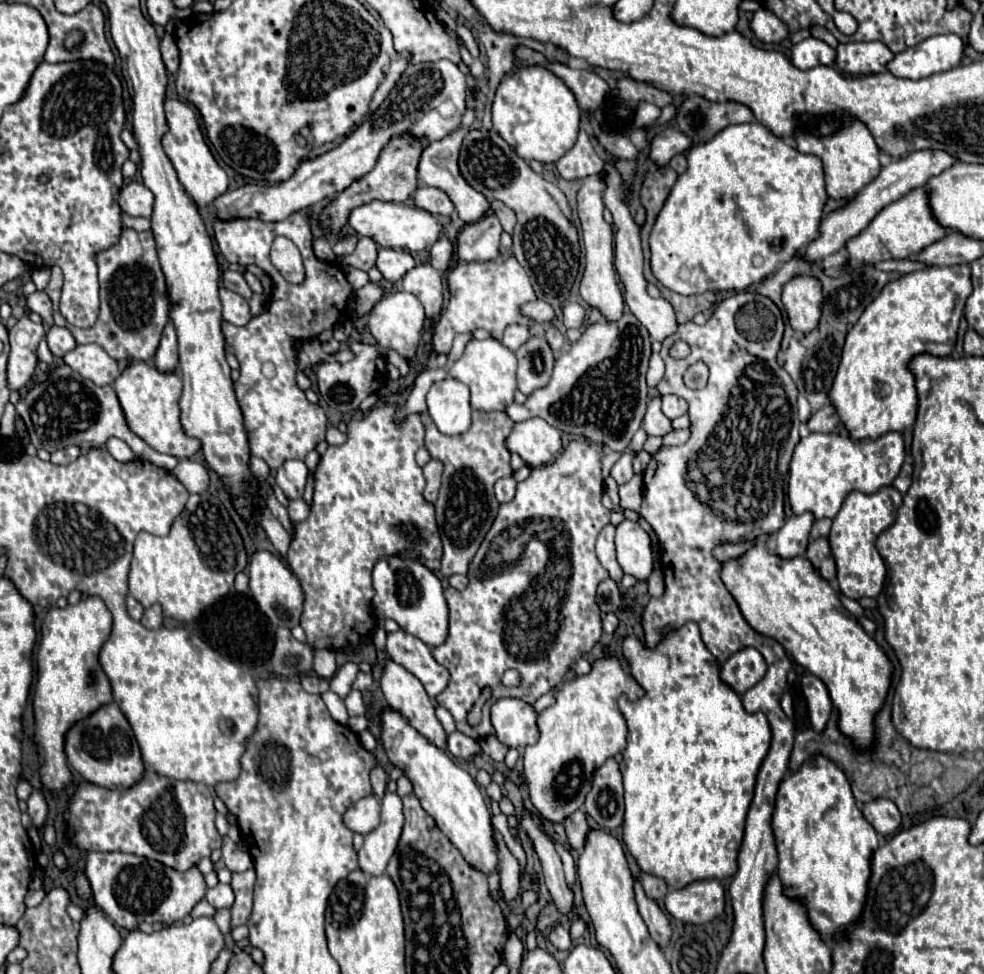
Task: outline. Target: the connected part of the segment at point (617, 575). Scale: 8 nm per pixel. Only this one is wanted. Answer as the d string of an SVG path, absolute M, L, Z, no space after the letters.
M608 523L602 533L598 535L598 541L596 541L596 555L600 559L600 563L608 569L610 577L614 581L620 581L622 579L622 569L616 561L616 545L614 545L614 535L616 535L616 527L612 523Z

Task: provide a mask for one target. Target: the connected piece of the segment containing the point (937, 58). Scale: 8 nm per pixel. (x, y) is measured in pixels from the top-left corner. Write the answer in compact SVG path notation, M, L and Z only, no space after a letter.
M934 35L914 47L896 53L886 69L904 79L924 79L956 67L962 59L964 43L958 35Z

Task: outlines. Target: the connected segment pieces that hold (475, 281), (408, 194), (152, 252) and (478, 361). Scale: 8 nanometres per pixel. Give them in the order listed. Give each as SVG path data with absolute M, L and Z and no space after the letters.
M512 255L500 256L496 261L486 261L486 263L460 261L448 273L448 289L450 289L450 303L442 313L440 323L436 325L432 337L432 345L436 353L448 353L452 347L452 339L458 333L474 331L478 327L484 327L492 331L496 337L500 337L508 325L522 321L520 305L536 299L526 271Z
M398 133L390 139L390 143L382 149L374 169L366 173L364 177L356 179L350 187L340 191L322 211L320 211L320 225L324 231L330 231L332 235L340 237L342 229L348 225L350 211L354 207L372 203L372 201L384 201L384 203L406 203L412 199L412 195L418 189L418 163L422 151L428 147L426 137L416 137L412 133Z
M124 229L118 245L100 253L100 313L96 325L90 329L80 329L68 323L60 309L60 287L62 271L52 271L48 287L44 289L54 303L54 323L66 325L78 343L98 343L116 361L146 361L150 363L162 331L168 323L168 293L164 283L164 273L156 257L156 243L150 231L138 233L134 229Z
M472 339L466 345L464 355L450 367L450 377L468 385L470 389L470 405L480 411L504 411L510 403L514 403L516 391L516 355L508 351L496 339Z

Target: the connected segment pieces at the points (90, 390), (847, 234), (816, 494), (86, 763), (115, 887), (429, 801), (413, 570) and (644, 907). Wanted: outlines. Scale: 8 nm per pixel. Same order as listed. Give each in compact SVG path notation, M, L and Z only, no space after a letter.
M64 363L54 367L44 379L44 383L38 383L32 389L28 389L16 403L16 411L26 423L30 443L36 449L46 449L48 453L54 453L68 445L76 445L82 451L88 451L94 447L102 447L108 437L118 437L130 445L136 457L148 459L150 463L156 463L158 467L164 467L170 471L178 463L176 457L160 455L158 451L152 451L142 439L136 439L136 435L128 431L118 397L110 385L96 387L90 379L84 379L82 375L74 373Z
M924 149L924 151L912 151L910 155L906 157L900 157L898 161L892 161L890 165L882 167L880 175L868 183L868 187L864 187L846 207L834 211L834 213L828 213L824 215L822 219L822 225L820 225L820 237L814 239L806 249L804 249L804 255L806 259L810 261L820 261L820 259L826 259L828 255L844 249L844 245L854 239L856 235L860 235L860 231L864 231L870 221L876 217L876 213L898 201L902 195L906 195L910 189L916 189L916 187L924 187L928 183L928 179L940 175L942 171L946 171L948 167L952 167L956 163L956 157L946 153L946 151L930 151L930 149Z
M810 433L808 437L800 439L798 447L794 449L794 457L790 463L790 475L788 475L788 503L794 515L802 515L810 511L814 519L834 519L850 491L862 491L866 495L876 493L882 487L888 487L894 477L898 475L902 463L904 463L906 451L904 451L904 439L900 433L886 433L874 441L852 441L850 437L840 437L834 433Z
M108 703L88 719L76 723L66 737L66 757L74 771L78 771L86 781L108 787L108 789L128 789L142 779L146 769L142 761L142 751L134 737L134 731L116 703Z
M92 851L86 859L84 873L90 881L96 905L110 917L110 921L128 931L138 929L142 921L164 925L182 921L206 893L204 877L198 871L198 867L192 867L186 873L178 873L152 859L116 851L114 853Z
M386 705L380 709L378 717L382 725L380 739L388 761L402 769L410 779L414 795L418 797L424 811L436 821L438 829L458 847L458 851L472 867L480 869L482 873L498 869L490 813L474 779L462 767L458 767L446 751L438 749L430 739L418 733L400 711Z
M400 555L380 559L372 569L372 587L376 593L372 599L376 617L394 619L404 631L418 637L428 647L444 643L448 633L448 607L442 595L442 583L420 559Z
M636 881L634 891L636 891L636 901L638 901L640 915L642 915L644 923L646 923L652 939L658 943L658 947L662 951L666 951L666 947L670 945L670 937L672 937L672 929L670 929L670 921L668 921L666 913L654 901L650 901L644 895L644 889L642 889L640 881Z

